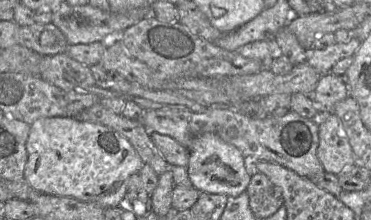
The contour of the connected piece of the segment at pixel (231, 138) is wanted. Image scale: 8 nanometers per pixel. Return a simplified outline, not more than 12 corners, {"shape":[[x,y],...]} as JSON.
{"shape":[[144,111],[148,133],[187,149],[214,133],[249,160],[310,180],[324,171],[318,125],[293,111]]}

